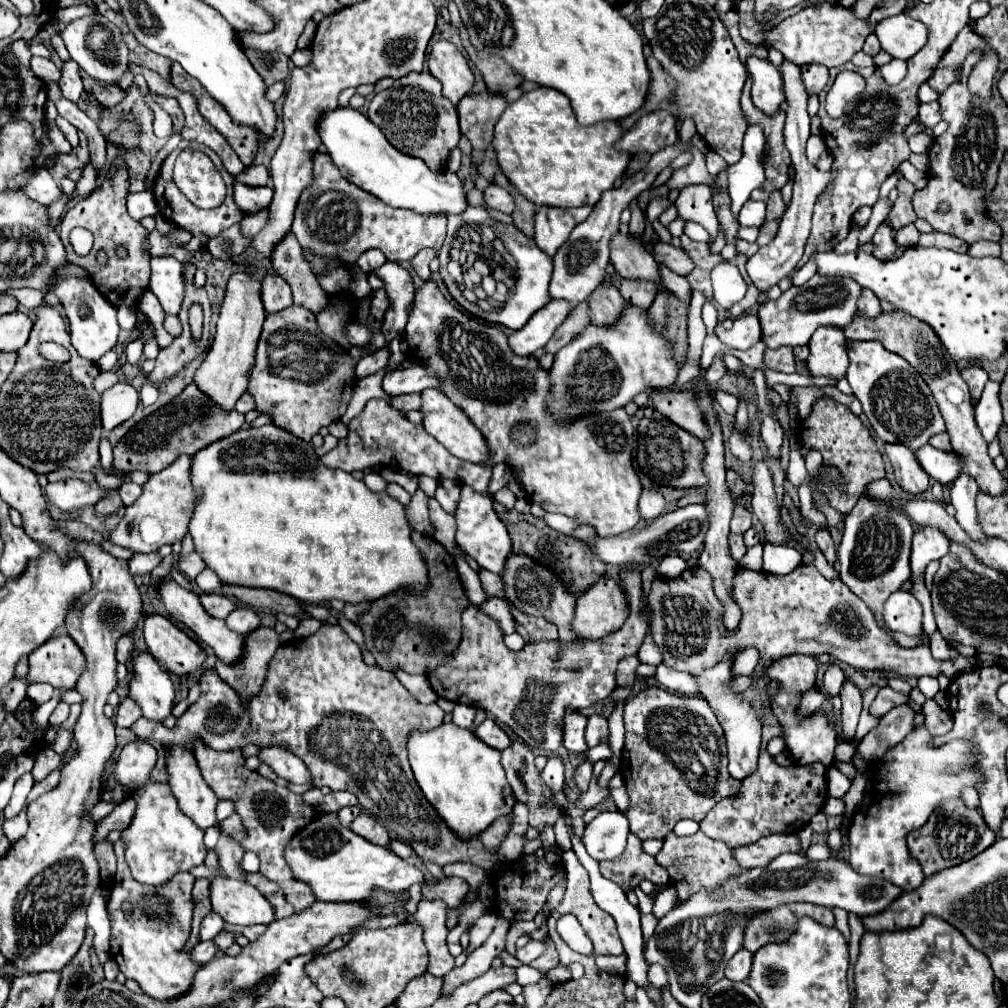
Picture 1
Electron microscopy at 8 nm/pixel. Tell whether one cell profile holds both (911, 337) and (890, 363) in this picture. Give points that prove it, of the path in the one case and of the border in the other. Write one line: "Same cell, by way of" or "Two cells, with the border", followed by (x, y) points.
Two cells, with the border (847, 340), (878, 340), (889, 352), (894, 352), (907, 360), (929, 385), (945, 422)

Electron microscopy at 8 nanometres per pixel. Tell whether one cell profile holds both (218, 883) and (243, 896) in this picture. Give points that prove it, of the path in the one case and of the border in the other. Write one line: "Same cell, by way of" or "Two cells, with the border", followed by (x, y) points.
Same cell, by way of (230, 888)

